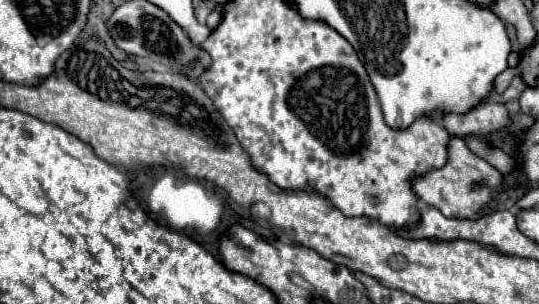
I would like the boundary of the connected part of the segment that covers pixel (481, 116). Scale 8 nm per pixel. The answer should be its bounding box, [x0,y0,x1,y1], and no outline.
[442,99,508,135]

